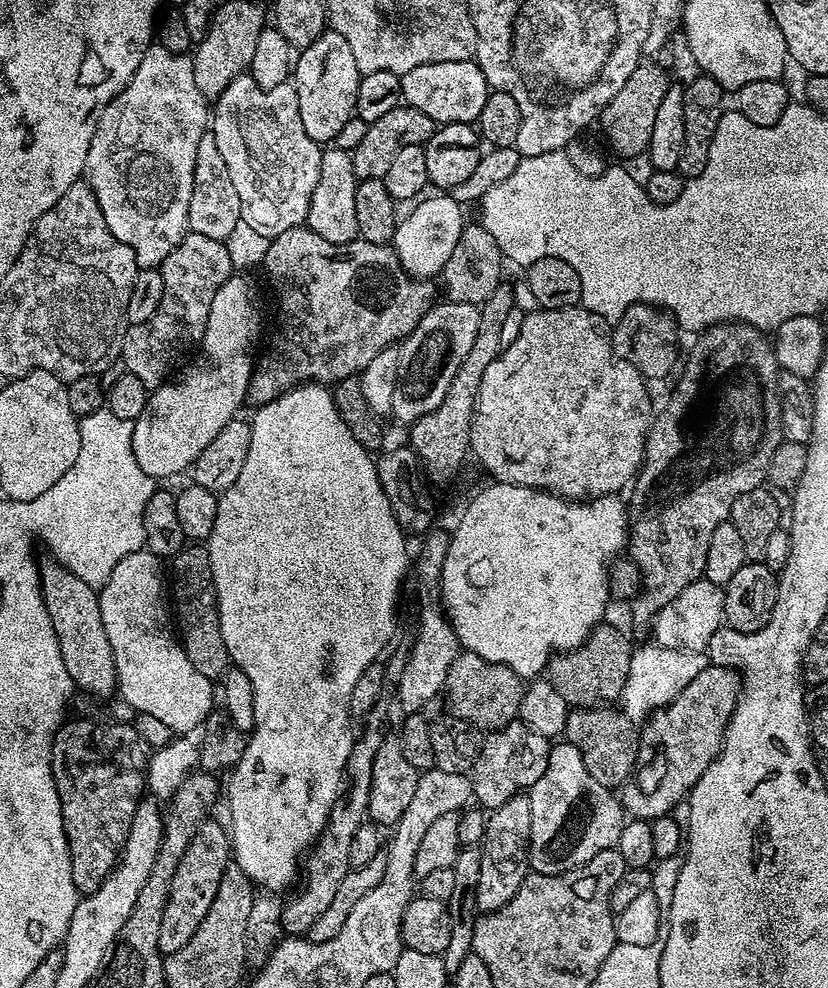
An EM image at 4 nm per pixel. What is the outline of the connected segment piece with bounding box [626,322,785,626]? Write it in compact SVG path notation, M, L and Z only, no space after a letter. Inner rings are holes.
M729 322L727 324L715 324L712 328L705 328L703 332L695 337L692 349L688 352L688 361L679 369L680 381L676 384L676 393L668 400L668 405L660 412L660 417L651 421L648 429L648 443L644 446L644 462L640 466L640 471L631 485L632 501L629 499L626 504L626 528L628 533L628 543L626 545L627 555L639 566L642 577L642 591L635 600L631 601L632 620L636 624L651 625L653 616L666 606L666 602L674 602L690 582L701 579L706 566L706 550L710 550L710 538L718 526L725 523L732 515L734 502L746 490L754 490L761 487L767 481L767 467L770 466L770 458L774 455L782 440L785 439L784 421L782 419L782 401L778 391L778 365L776 355L772 349L772 340L759 328L749 324L737 324Z

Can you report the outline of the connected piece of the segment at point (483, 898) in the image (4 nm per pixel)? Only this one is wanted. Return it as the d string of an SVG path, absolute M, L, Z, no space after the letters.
M521 794L515 796L513 800L507 800L502 806L491 809L487 817L484 838L479 845L482 854L482 875L478 877L476 911L480 914L506 906L506 902L510 902L510 898L518 894L518 886L522 886L530 871L530 806L527 795Z

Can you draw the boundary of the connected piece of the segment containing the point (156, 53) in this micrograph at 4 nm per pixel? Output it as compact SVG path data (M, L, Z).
M158 42L152 43L146 50L146 54L142 54L142 62L138 62L138 70L134 70L134 78L130 78L126 87L105 108L100 109L94 123L96 129L90 138L90 151L86 153L83 179L94 192L98 206L102 206L102 218L106 218L106 226L110 226L110 234L114 234L118 242L134 250L137 269L159 268L166 254L170 254L170 250L174 250L174 246L178 246L178 242L182 242L182 238L189 231L188 215L190 214L190 198L194 194L194 162L198 154L198 142L202 142L202 138L210 128L210 102L204 97L202 90L198 90L198 85L194 82L192 56L166 50L166 46Z

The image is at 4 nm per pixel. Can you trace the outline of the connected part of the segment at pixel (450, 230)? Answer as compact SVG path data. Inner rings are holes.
M449 194L432 195L436 196L425 195L409 207L413 208L405 216L403 213L402 219L396 225L394 237L394 247L400 255L400 265L409 276L423 281L432 278L428 276L436 278L441 275L466 225L465 209L459 202Z

